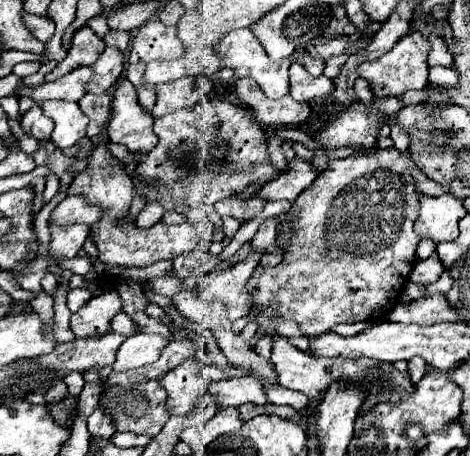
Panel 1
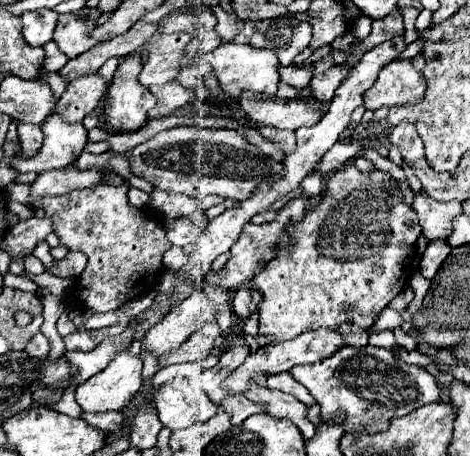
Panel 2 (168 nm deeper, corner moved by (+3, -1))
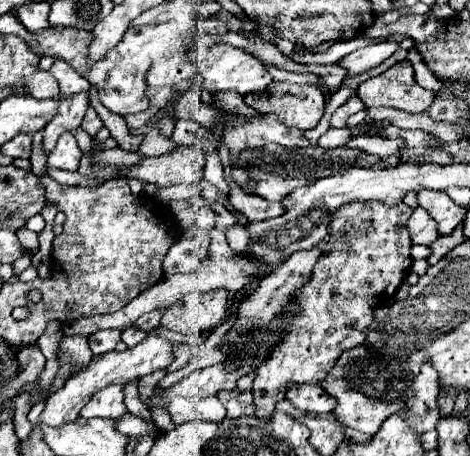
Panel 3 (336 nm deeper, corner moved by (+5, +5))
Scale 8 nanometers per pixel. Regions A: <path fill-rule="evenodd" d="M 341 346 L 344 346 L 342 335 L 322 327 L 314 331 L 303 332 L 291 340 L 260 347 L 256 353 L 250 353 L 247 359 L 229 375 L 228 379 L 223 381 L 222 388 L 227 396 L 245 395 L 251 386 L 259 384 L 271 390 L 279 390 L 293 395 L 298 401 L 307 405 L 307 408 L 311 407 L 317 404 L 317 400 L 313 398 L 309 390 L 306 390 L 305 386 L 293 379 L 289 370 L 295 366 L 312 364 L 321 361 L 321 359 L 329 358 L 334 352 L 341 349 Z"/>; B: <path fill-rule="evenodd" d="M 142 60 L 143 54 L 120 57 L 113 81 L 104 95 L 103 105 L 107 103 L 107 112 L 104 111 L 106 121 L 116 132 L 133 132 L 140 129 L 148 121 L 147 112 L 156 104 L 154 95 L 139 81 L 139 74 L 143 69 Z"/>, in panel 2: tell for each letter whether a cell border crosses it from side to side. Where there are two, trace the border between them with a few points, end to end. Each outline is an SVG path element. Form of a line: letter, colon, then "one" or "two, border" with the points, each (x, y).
A: two, border (288, 372), (285, 371), (271, 375), (261, 374), (254, 381), (255, 383)
B: one

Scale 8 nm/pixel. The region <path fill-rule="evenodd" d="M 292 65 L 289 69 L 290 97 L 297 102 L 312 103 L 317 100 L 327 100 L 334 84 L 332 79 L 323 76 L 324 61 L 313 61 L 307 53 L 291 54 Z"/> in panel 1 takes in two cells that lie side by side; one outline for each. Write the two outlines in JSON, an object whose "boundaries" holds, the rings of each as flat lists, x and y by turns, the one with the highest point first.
{"boundaries":[[[306,52,302,54,292,53,291,61,292,63,301,64,302,66,304,66,304,69,312,74,312,76,323,75,325,62,319,60,313,61,313,59,310,59,308,57]],[[292,63,290,66,288,94,297,102,327,100,333,87,332,79,326,76,312,76,301,64]]]}

